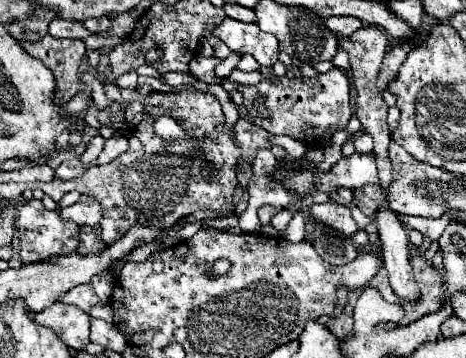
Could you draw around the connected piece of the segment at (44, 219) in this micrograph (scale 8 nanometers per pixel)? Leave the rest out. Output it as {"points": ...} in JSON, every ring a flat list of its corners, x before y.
{"points":[[39,199,25,201,19,207,17,233,21,239,23,263,37,263,47,259,47,255,69,255,77,249,79,243,79,225,73,225,71,221,61,221,59,213,45,209]]}

